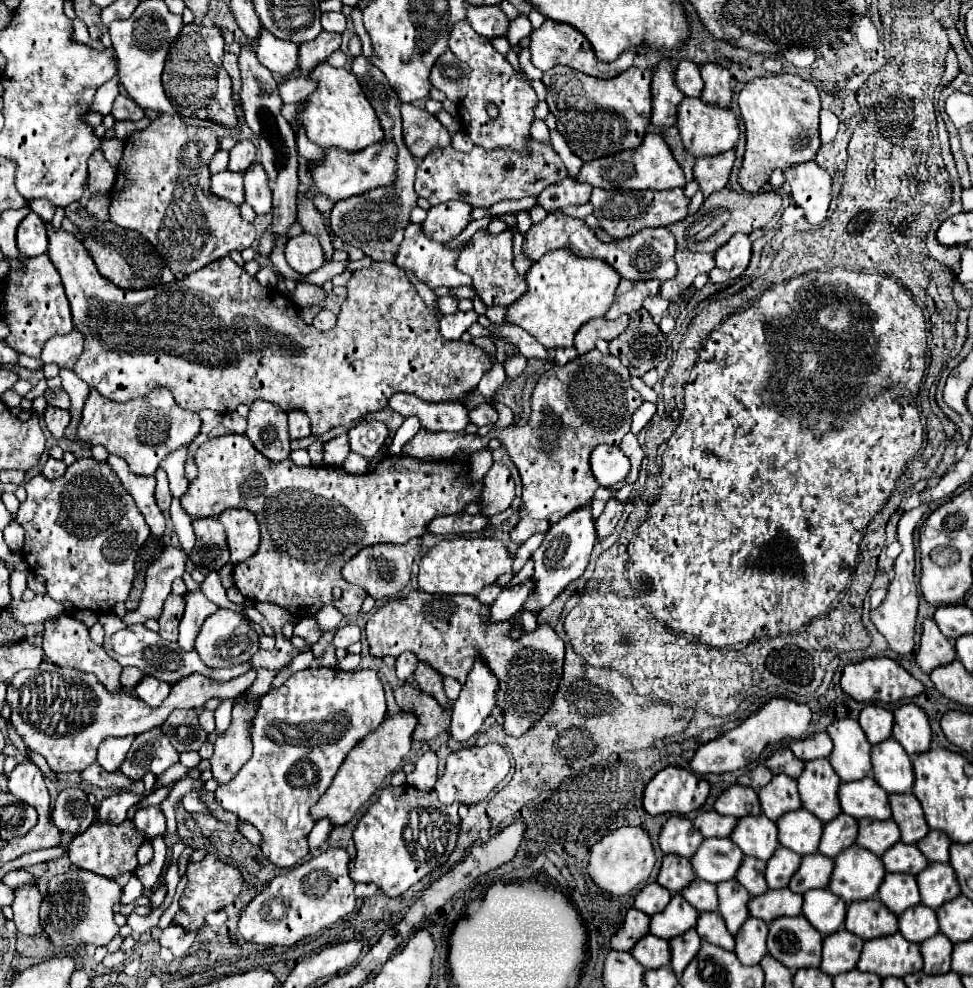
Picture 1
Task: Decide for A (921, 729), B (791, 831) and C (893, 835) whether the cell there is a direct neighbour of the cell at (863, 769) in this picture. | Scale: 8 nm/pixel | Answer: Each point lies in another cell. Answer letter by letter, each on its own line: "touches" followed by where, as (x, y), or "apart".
A: apart
B: apart
C: apart

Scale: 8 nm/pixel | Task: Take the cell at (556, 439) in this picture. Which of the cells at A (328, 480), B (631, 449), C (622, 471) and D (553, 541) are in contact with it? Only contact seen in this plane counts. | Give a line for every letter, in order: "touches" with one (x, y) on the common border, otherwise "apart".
A: touches (426, 459)
B: touches (622, 438)
C: touches (590, 463)
D: touches (566, 514)

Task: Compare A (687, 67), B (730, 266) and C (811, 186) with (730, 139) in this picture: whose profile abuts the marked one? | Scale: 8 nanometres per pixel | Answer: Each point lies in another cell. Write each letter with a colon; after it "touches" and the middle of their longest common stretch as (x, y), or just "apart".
A: touches (693, 97)
B: apart
C: apart

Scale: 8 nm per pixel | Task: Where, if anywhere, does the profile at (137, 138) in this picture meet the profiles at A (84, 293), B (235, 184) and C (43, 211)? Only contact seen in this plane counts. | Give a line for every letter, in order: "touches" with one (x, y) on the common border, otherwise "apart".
A: touches (202, 267)
B: touches (219, 196)
C: apart

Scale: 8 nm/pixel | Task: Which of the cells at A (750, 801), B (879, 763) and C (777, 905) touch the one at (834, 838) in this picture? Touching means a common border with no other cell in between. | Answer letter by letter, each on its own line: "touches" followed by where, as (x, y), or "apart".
A: apart
B: apart
C: apart

